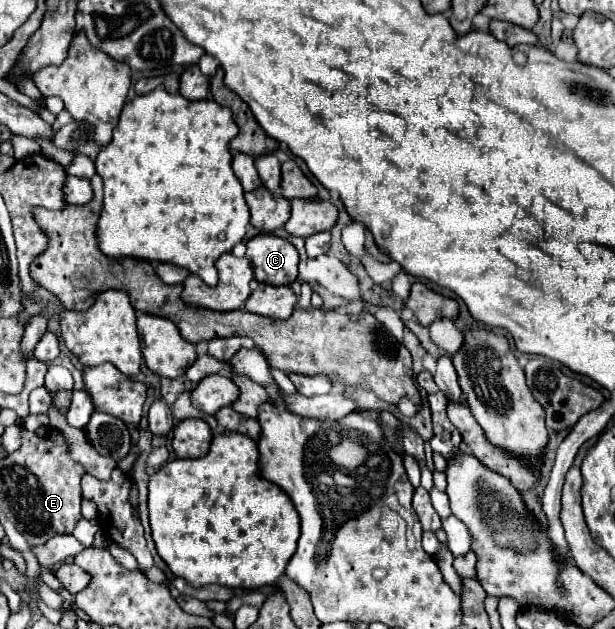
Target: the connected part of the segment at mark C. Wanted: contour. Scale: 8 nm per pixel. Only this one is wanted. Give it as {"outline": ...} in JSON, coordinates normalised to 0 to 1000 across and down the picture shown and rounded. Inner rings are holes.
{"outline":[[[418,372],[402,385],[402,410],[415,429],[415,445],[463,455],[483,442],[486,404],[480,391],[444,372]]]}

